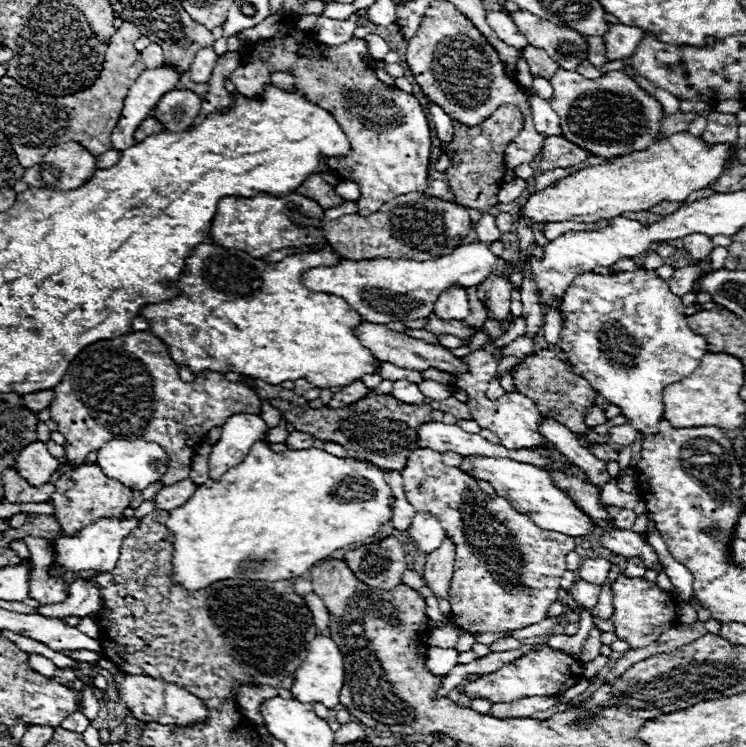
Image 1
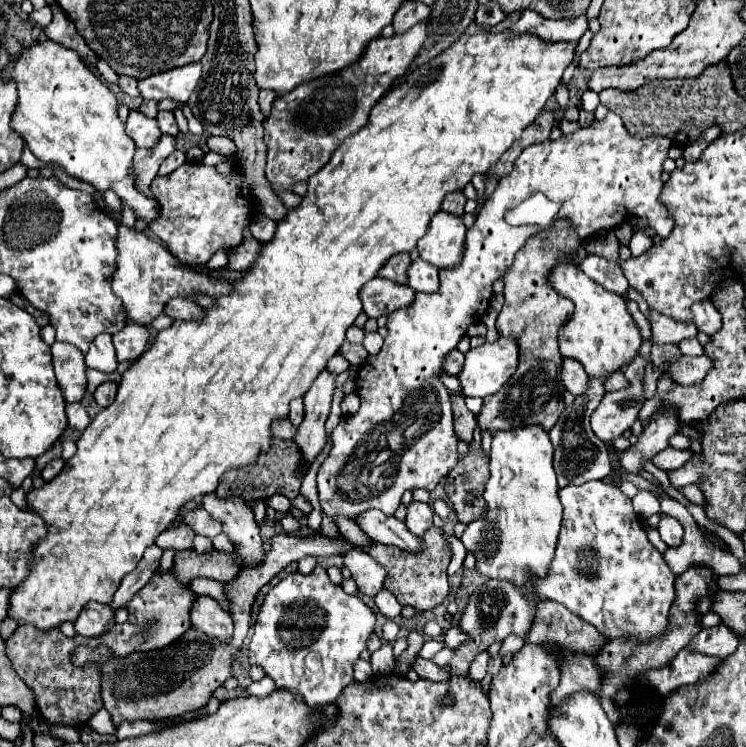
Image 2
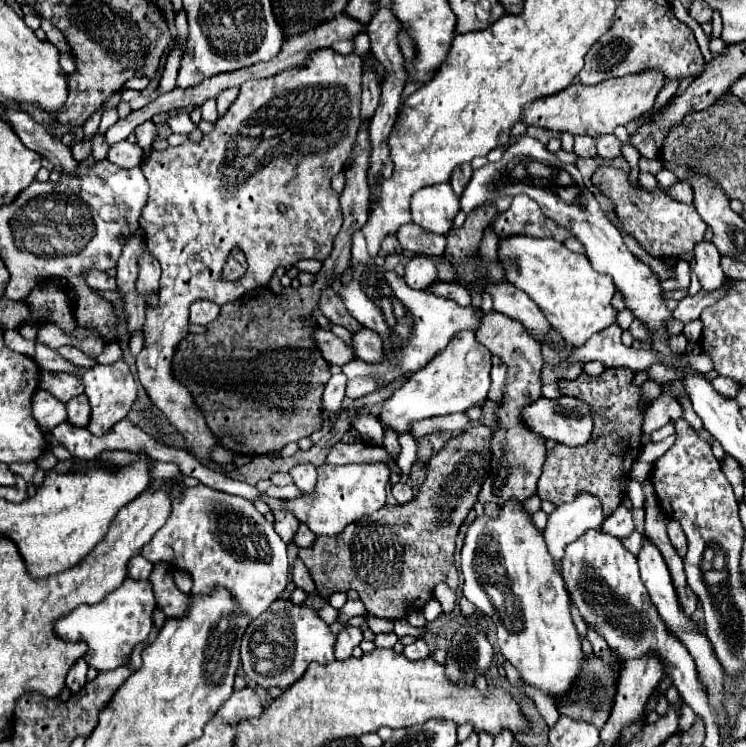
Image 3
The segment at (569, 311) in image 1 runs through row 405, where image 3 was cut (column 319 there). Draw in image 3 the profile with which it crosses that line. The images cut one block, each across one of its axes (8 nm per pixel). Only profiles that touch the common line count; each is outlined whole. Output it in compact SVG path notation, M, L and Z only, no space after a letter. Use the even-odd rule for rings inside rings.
M278 598L262 616L252 620L252 624L246 628L240 658L246 676L258 686L288 688L302 678L312 660L318 664L334 662L334 644L336 634L320 618L316 608L308 604L296 606L288 598Z

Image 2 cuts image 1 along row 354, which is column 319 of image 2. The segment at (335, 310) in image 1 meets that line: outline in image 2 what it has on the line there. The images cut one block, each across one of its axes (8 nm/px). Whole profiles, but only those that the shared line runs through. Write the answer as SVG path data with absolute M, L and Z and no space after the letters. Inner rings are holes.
M480 32L474 36L464 34L462 40L456 40L446 52L436 56L430 64L424 64L422 68L414 70L406 82L402 82L398 88L390 90L382 100L374 106L368 124L348 136L342 146L334 152L332 160L322 168L322 172L314 174L308 180L308 192L302 198L302 204L296 210L290 210L284 222L278 222L278 230L272 242L262 244L262 252L256 258L256 262L250 266L250 274L242 280L232 282L234 284L234 294L228 296L218 296L216 306L206 310L206 318L200 322L188 322L188 320L174 320L174 324L162 332L158 332L154 344L150 346L148 352L144 352L138 362L128 368L122 376L122 382L118 386L116 400L98 412L98 416L90 422L90 426L84 430L84 434L78 438L76 454L64 464L62 472L46 482L38 490L30 490L26 496L26 504L32 512L36 512L48 528L46 538L42 538L34 548L32 548L32 564L30 564L30 574L22 584L18 584L12 594L10 594L10 612L8 616L16 620L18 624L32 624L40 632L46 632L50 628L60 628L64 622L72 622L78 618L80 610L88 602L100 602L100 604L110 604L114 592L118 590L120 580L136 568L140 558L144 556L146 548L154 544L156 536L164 532L176 518L176 512L180 506L184 506L188 500L196 500L204 494L212 494L218 488L220 476L230 470L230 468L244 468L252 466L258 458L260 452L266 452L270 448L270 422L274 418L286 418L288 416L288 404L294 398L302 398L310 384L318 378L318 374L326 368L326 362L338 352L342 342L346 340L346 330L348 326L354 324L356 316L362 312L362 302L360 302L360 288L378 276L378 270L384 266L384 262L400 252L410 252L416 248L418 240L426 234L428 224L436 212L440 212L442 200L448 192L462 190L474 174L486 174L488 168L516 142L526 126L530 126L536 116L542 112L546 100L556 92L556 86L562 80L562 74L566 66L574 60L578 42L568 44L568 42L556 42L556 44L546 44L538 36L522 34L522 36L510 36L508 32L492 34L492 32Z

